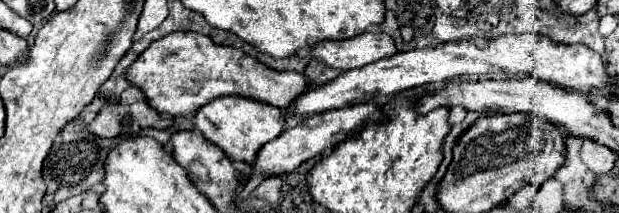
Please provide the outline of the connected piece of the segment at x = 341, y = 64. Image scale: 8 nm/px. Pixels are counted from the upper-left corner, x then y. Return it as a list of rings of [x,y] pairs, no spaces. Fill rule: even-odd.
[[[363,32],[355,38],[335,40],[317,44],[313,48],[313,56],[323,64],[337,70],[353,70],[377,62],[381,58],[389,58],[397,52],[395,42],[385,32]]]

